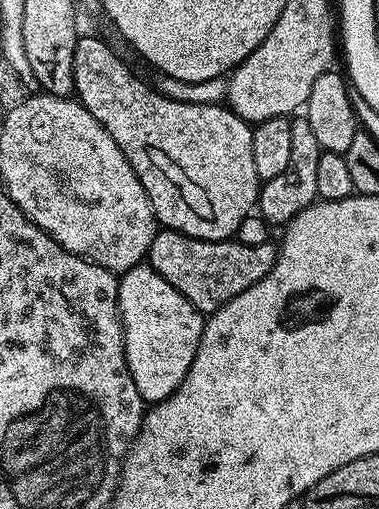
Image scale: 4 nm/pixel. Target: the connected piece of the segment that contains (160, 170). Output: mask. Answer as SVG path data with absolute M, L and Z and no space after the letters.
M81 34L77 38L72 65L75 98L114 137L126 161L130 161L138 181L142 181L142 189L150 197L157 224L195 239L231 240L238 225L253 214L262 186L254 169L252 127L248 122L220 103L183 103L160 94L155 86L147 87L102 40L92 35Z

